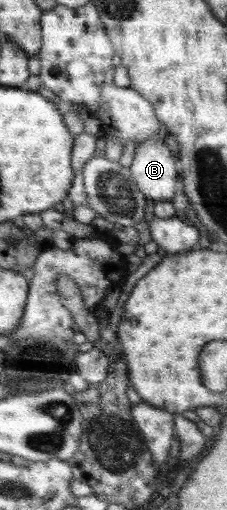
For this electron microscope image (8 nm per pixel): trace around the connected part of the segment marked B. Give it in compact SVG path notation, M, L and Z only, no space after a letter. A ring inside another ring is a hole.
M158 134L138 144L130 173L137 188L149 196L150 203L170 200L175 196L178 175L175 157Z

